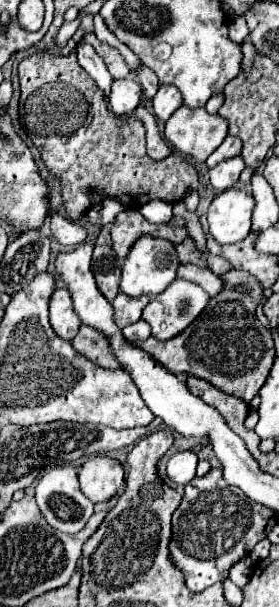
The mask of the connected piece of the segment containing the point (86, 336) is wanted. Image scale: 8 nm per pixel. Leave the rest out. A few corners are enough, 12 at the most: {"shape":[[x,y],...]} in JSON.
{"shape":[[81,325],[73,347],[105,369],[121,367],[109,339]]}

